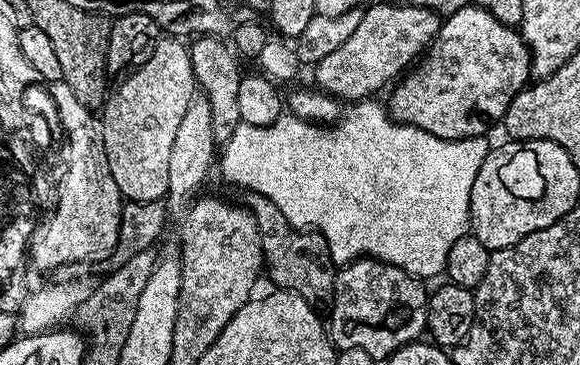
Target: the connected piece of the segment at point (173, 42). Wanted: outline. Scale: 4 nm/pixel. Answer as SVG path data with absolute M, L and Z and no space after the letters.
M177 37L161 38L149 60L118 83L121 84L117 92L115 87L99 115L111 177L115 177L115 185L119 185L126 200L164 200L169 189L167 173L171 166L171 145L179 130L179 121L183 121L183 113L187 113L195 98L188 46Z

